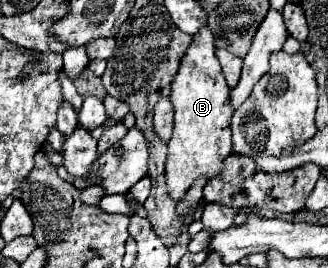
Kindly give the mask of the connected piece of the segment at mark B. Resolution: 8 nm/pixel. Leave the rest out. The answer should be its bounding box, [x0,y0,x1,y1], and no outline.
[166,25,234,201]

